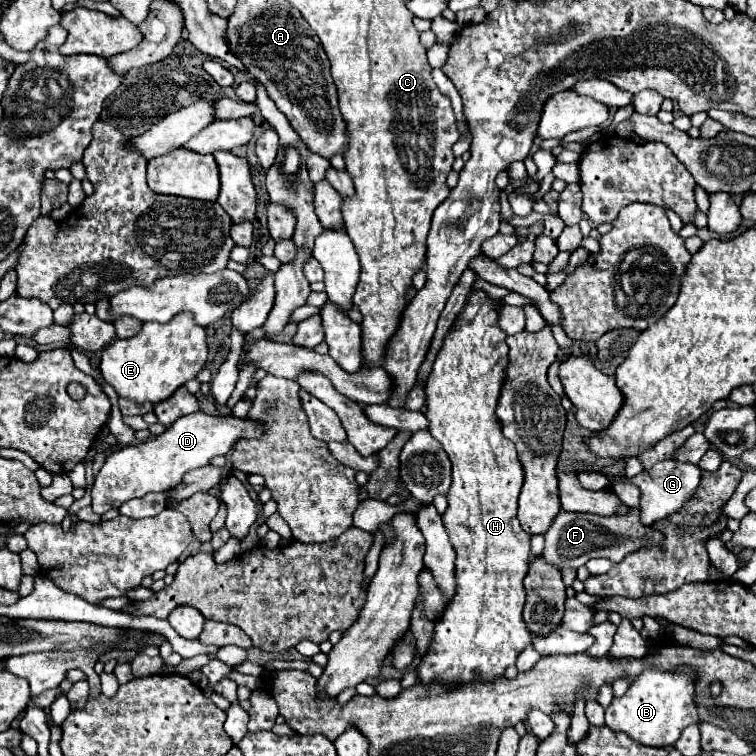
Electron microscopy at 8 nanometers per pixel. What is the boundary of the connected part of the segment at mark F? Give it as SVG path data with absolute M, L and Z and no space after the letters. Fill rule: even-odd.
M638 507L630 509L628 515L612 515L612 517L600 517L594 513L570 513L562 509L544 537L546 537L544 557L550 563L558 565L560 569L566 567L578 569L594 557L604 557L610 559L612 563L620 563L628 553L634 553L642 547L658 547L664 541L664 533L660 533L660 529L656 529L654 525L644 527L644 523L640 523Z

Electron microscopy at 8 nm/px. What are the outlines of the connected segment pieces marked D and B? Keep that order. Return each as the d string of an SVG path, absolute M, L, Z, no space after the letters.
M202 411L184 415L176 419L162 435L138 445L118 449L110 457L106 457L92 487L92 509L98 515L104 515L108 509L120 507L128 499L144 497L146 493L168 491L176 487L176 483L180 483L180 479L184 479L190 469L208 465L210 459L216 455L226 455L240 439L260 439L264 437L264 433L264 425L250 417L222 417Z
M678 665L668 671L658 667L646 667L628 687L622 697L614 697L606 707L606 725L614 731L630 735L630 739L642 745L666 747L674 745L684 727L698 721L696 703L698 673L688 665Z

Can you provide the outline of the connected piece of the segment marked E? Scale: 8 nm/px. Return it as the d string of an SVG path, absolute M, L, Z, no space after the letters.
M180 313L174 319L170 319L168 323L144 323L140 333L136 337L130 339L116 339L112 341L100 357L100 373L104 377L104 381L108 385L112 385L118 393L118 397L128 399L136 405L144 405L144 403L162 403L164 399L168 399L178 387L182 387L186 381L194 379L200 369L204 367L208 357L208 345L206 345L206 331L204 327L196 325L192 321L190 313Z

